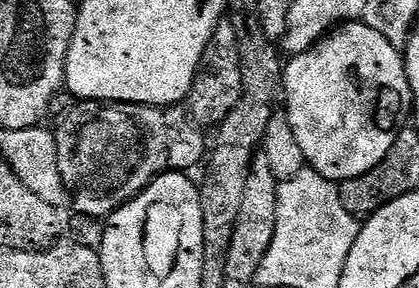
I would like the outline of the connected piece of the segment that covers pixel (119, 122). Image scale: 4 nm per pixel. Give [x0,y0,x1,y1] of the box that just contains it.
[53,101,208,219]

